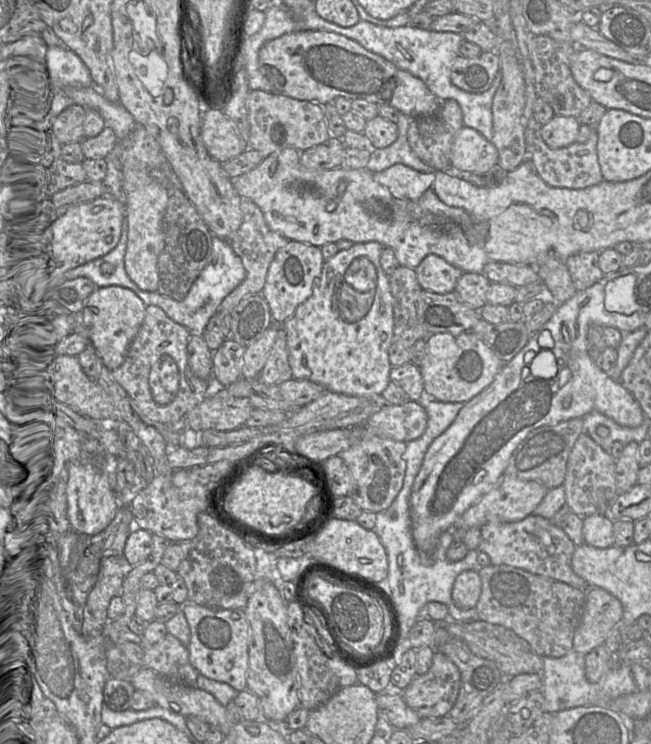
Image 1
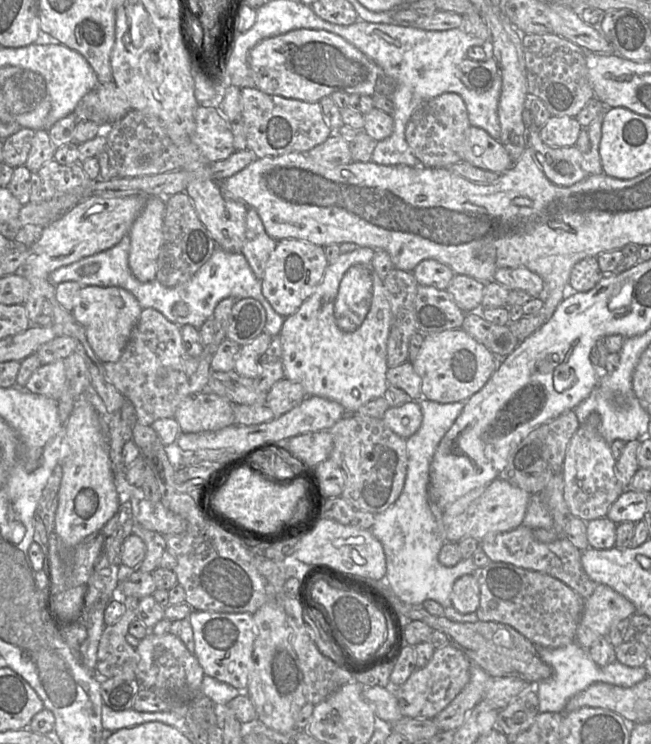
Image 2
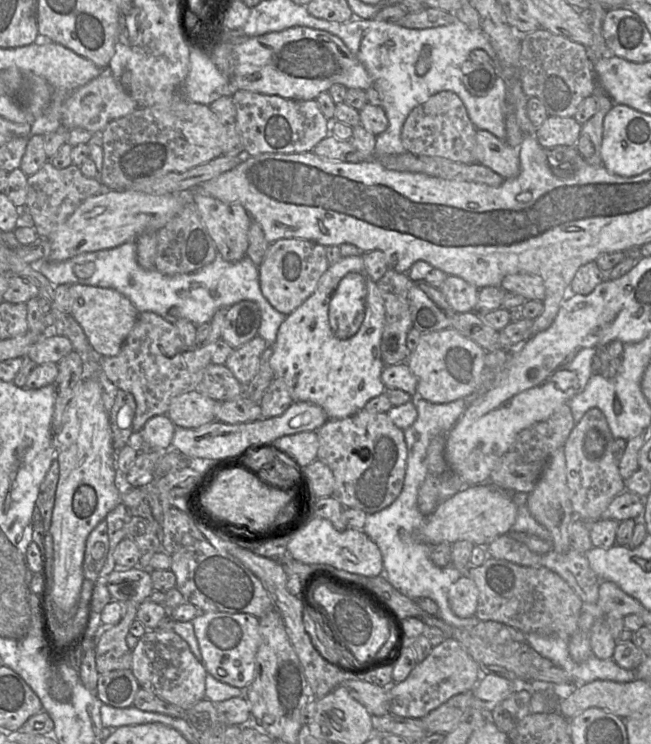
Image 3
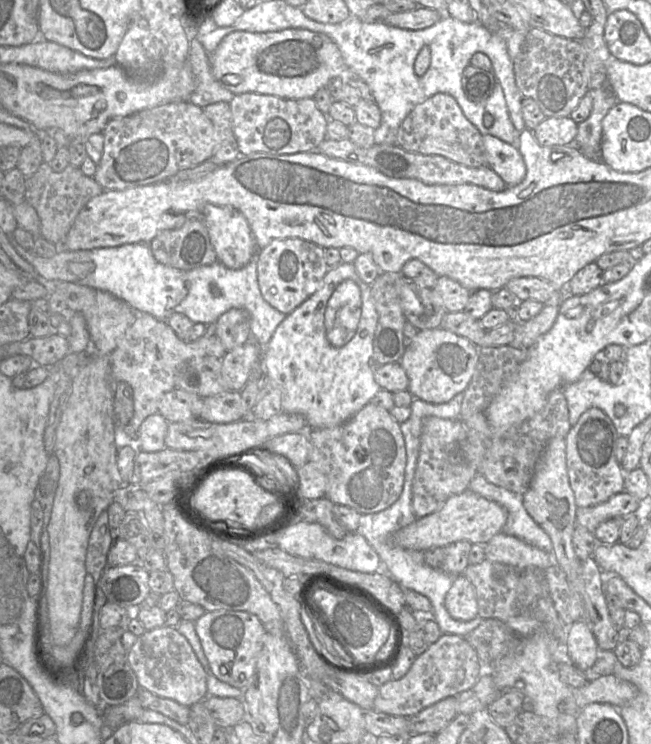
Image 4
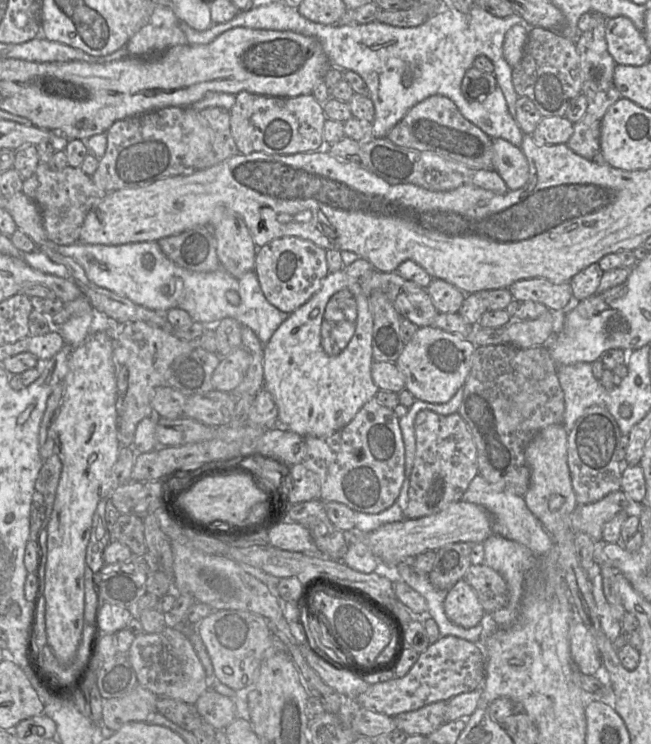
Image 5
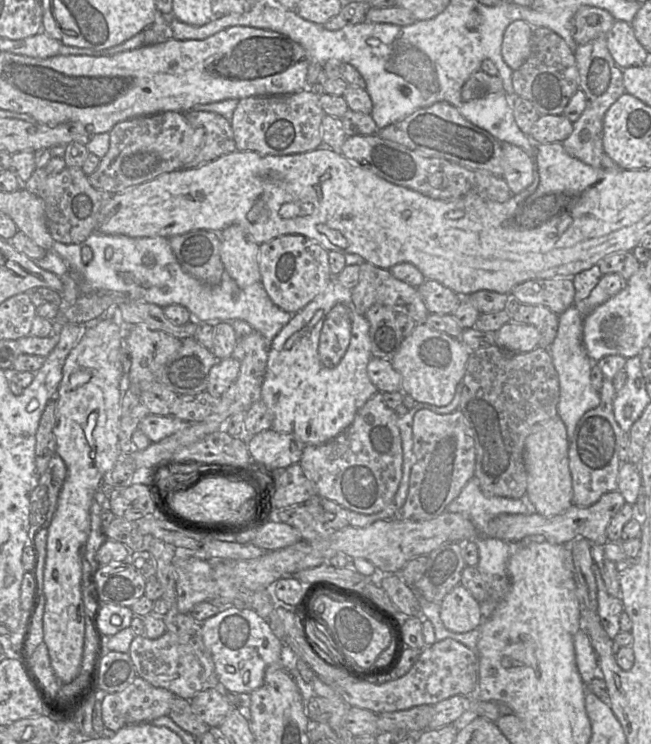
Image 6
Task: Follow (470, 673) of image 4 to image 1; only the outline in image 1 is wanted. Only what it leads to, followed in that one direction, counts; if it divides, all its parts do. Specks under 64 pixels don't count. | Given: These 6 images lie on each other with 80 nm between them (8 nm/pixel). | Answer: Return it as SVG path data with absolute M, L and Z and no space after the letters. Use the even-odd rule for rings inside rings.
M435 650L428 671L416 675L402 691L402 697L421 719L446 716L458 698L460 682L457 666Z

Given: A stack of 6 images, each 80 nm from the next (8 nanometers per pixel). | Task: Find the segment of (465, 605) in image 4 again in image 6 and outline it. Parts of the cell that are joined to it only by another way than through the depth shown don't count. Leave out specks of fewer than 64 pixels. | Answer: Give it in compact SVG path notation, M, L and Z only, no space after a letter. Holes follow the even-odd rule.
M461 584L447 593L439 606L440 619L451 632L466 633L479 627L482 622L479 602Z

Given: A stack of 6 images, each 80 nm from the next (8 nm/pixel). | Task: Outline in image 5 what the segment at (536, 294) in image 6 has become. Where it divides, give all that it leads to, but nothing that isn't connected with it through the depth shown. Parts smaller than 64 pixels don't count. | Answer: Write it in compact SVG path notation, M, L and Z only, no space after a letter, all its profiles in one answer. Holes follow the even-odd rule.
M543 278L524 279L514 282L508 289L513 299L542 303L558 315L563 315L574 303L569 282L554 284Z

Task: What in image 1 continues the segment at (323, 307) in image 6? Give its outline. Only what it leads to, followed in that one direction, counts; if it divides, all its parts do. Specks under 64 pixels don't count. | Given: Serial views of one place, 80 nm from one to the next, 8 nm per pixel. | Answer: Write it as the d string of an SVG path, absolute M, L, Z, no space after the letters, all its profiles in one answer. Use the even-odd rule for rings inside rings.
M378 242L355 243L347 250L338 251L333 257L325 261L320 277L316 280L310 297L302 303L294 314L284 322L288 349L288 362L293 379L309 380L322 385L327 391L357 396L363 398L379 398L390 380L392 365L389 361L388 350L391 345L394 328L393 296L390 290L389 276L385 274L380 264L380 257L384 246Z

